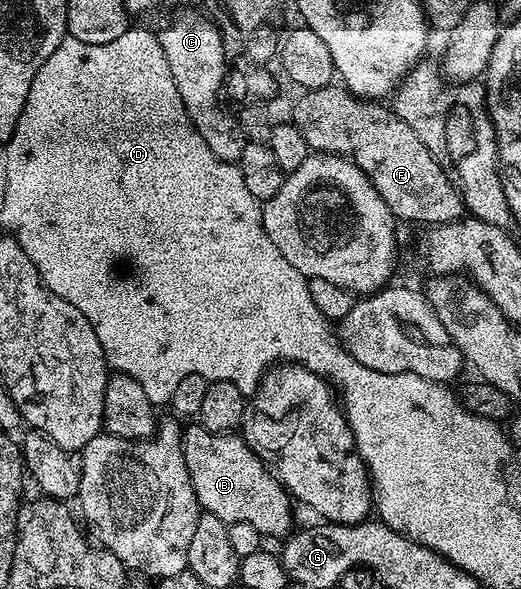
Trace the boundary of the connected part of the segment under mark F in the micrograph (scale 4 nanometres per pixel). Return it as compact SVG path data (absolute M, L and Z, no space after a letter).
M327 87L325 89L312 89L301 94L302 98L294 105L293 124L304 135L311 150L315 154L329 153L336 157L347 157L353 161L360 171L374 186L388 205L395 218L406 221L423 221L426 227L446 225L452 221L459 220L463 216L464 206L462 194L458 192L458 186L452 180L451 174L447 172L442 164L428 151L424 143L420 143L420 135L404 123L394 114L393 108L384 106L382 103L373 103L371 100L354 96L345 88Z

